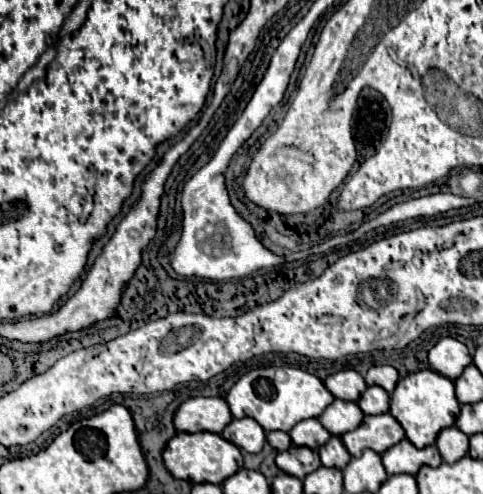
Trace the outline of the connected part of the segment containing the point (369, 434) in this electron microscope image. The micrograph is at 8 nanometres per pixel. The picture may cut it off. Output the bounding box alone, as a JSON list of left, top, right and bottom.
[341,414,405,456]

